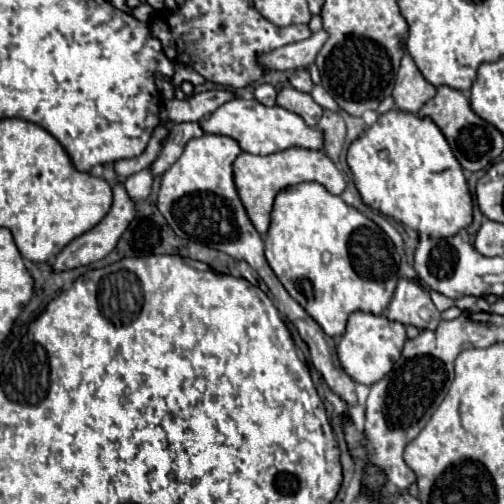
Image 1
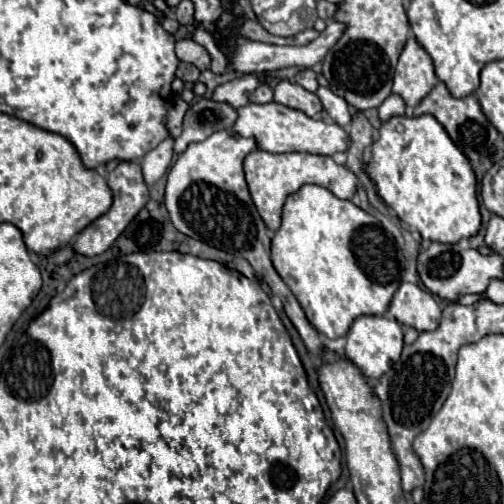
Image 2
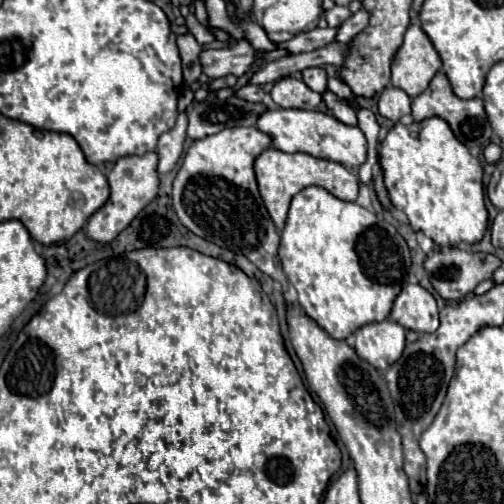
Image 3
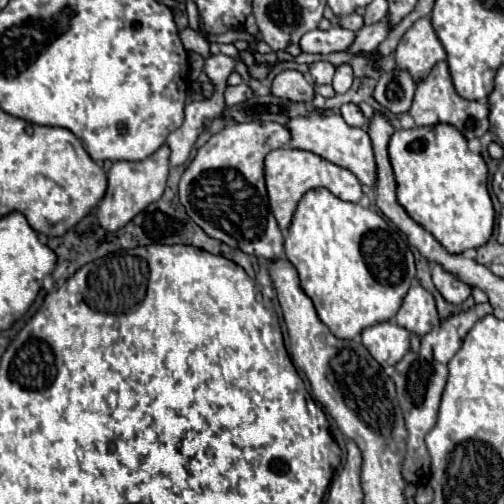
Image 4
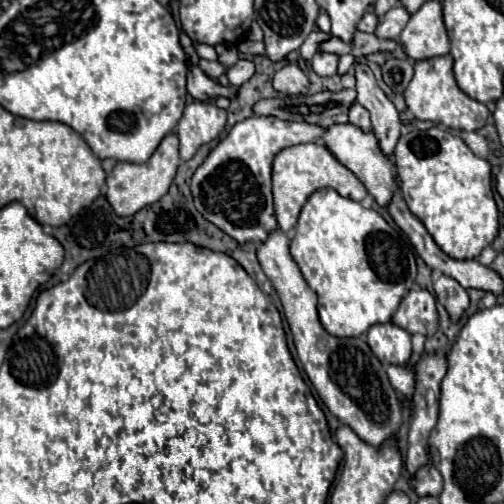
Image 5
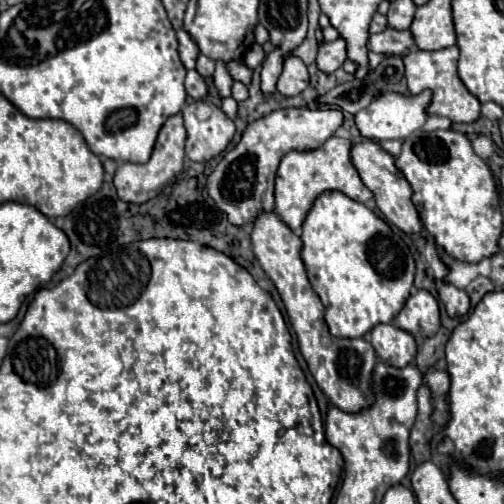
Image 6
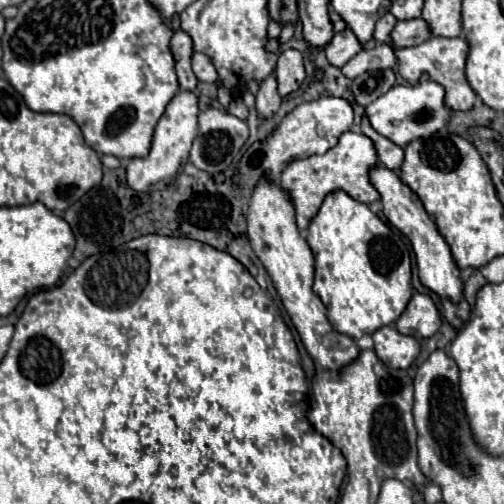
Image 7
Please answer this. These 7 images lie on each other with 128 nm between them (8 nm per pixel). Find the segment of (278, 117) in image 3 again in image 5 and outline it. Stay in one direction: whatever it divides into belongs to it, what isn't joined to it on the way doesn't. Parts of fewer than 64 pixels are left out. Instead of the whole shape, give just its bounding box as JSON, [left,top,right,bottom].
[322,124,398,208]

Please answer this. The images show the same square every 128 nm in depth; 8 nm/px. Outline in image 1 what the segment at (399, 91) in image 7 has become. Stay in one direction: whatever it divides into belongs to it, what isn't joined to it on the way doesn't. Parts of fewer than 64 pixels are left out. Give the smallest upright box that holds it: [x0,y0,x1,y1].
[310,86,340,112]

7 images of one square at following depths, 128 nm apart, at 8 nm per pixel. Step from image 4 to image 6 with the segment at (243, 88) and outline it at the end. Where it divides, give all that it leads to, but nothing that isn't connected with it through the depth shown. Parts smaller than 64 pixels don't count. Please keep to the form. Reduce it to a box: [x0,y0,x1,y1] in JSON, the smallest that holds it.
[186,70,208,98]

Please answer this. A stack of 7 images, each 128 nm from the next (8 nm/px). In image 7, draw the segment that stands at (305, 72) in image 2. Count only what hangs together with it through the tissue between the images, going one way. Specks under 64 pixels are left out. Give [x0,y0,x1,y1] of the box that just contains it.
[326,28,362,66]

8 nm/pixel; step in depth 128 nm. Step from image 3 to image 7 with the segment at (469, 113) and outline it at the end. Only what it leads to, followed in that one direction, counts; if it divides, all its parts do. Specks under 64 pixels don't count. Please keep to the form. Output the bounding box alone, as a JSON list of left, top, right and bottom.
[394,36,476,110]

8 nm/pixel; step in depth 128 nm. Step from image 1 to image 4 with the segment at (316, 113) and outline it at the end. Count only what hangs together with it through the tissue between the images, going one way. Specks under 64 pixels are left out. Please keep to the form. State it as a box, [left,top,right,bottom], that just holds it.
[272,70,314,102]

